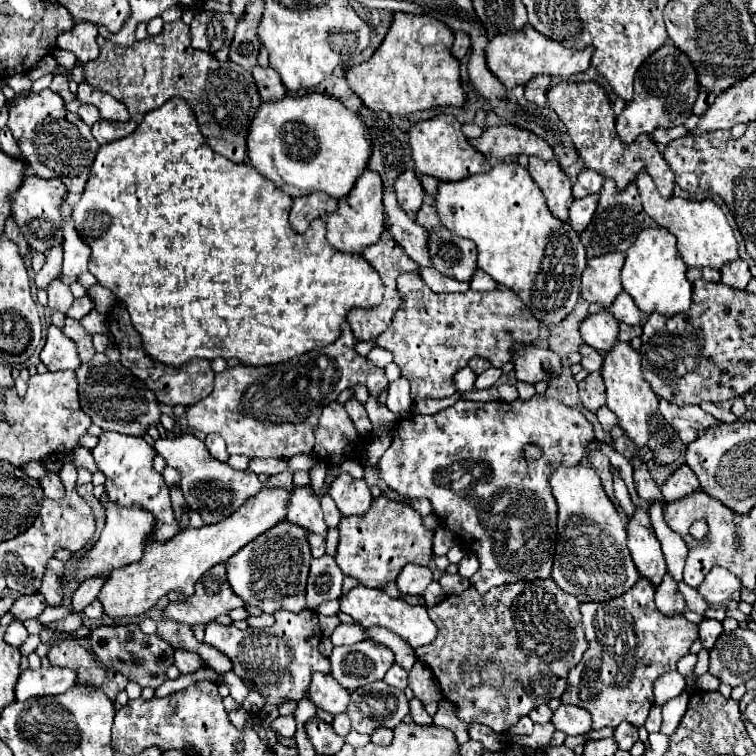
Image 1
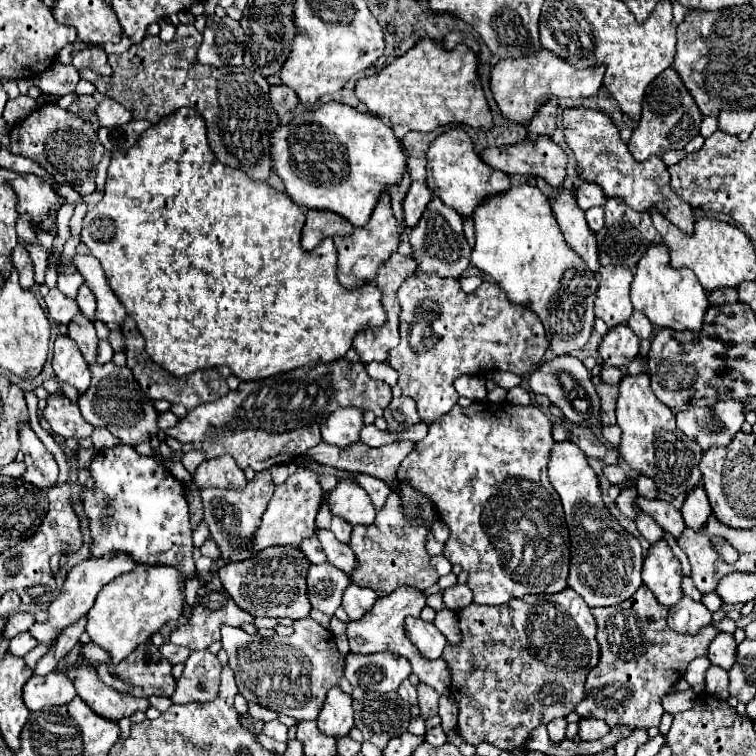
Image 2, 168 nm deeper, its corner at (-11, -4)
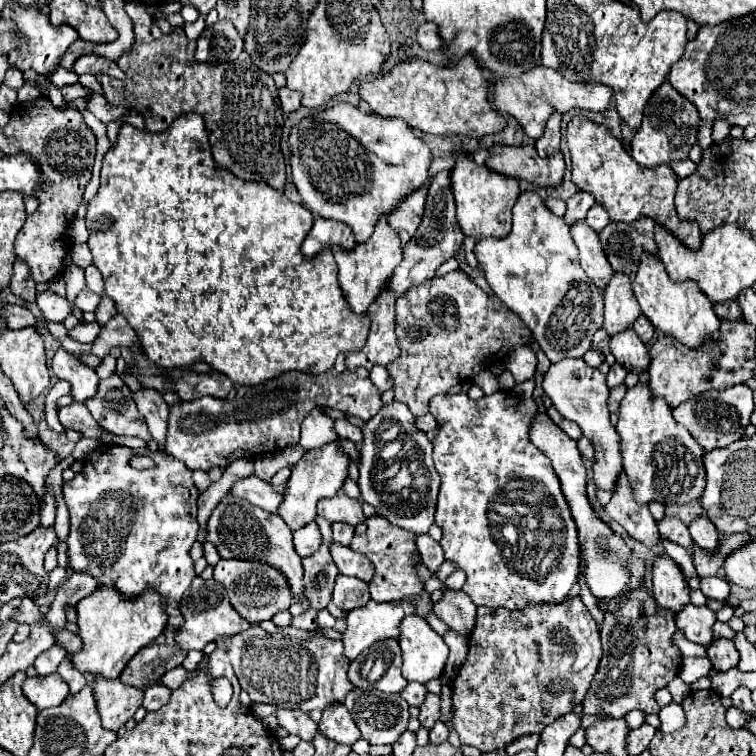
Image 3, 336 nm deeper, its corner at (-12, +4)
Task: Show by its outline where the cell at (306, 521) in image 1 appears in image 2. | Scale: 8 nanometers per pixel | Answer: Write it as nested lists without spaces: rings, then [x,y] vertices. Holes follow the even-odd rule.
[[[317,529],[315,535],[321,541],[329,563],[333,563],[335,567],[339,567],[339,569],[343,569],[347,573],[351,573],[355,569],[355,555],[349,549],[349,545],[337,541],[335,535],[329,529]]]

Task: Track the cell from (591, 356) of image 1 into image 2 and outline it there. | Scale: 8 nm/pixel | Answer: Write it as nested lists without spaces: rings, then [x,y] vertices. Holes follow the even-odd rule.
[[[603,363],[601,365],[601,373],[599,373],[599,377],[601,377],[601,381],[603,383],[619,383],[619,379],[623,377],[623,371],[619,369],[619,367],[613,367],[613,365],[607,365],[607,363]]]

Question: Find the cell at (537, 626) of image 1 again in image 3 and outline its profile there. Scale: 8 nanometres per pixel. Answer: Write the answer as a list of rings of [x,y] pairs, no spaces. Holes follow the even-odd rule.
[[[574,597],[570,603],[560,603],[560,605],[536,605],[532,609],[524,609],[524,613],[506,613],[506,609],[488,609],[488,607],[480,607],[478,615],[476,615],[476,627],[470,635],[470,651],[468,657],[464,661],[464,665],[460,667],[454,683],[452,683],[452,723],[454,723],[454,731],[460,737],[462,745],[472,745],[476,749],[480,749],[482,753],[490,753],[496,749],[504,749],[506,745],[510,745],[514,739],[528,735],[528,733],[542,733],[542,729],[546,725],[550,725],[552,721],[556,721],[558,717],[566,715],[572,711],[574,705],[584,701],[584,695],[588,693],[590,681],[598,669],[602,657],[602,649],[600,649],[600,633],[596,627],[594,617],[590,615],[590,611],[586,609],[586,605],[580,601],[580,597]]]

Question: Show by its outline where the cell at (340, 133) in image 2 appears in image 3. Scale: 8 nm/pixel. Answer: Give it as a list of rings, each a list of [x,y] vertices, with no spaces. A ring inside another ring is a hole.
[[[338,103],[296,125],[290,133],[290,167],[302,203],[318,217],[346,223],[354,231],[356,243],[364,243],[380,217],[390,215],[410,193],[428,183],[432,153],[428,145],[400,119],[384,119],[374,113],[362,113],[350,103]]]

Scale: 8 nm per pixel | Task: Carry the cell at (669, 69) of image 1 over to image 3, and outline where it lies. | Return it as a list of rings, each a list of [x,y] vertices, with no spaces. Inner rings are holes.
[[[666,81],[648,101],[646,109],[644,109],[644,121],[642,127],[636,131],[630,149],[632,149],[632,157],[638,165],[642,167],[650,167],[656,169],[660,165],[670,165],[672,161],[684,161],[688,159],[688,151],[692,149],[692,145],[696,143],[696,133],[698,133],[698,109],[684,97],[680,97],[680,93],[676,93],[676,89],[672,89],[672,85]]]

